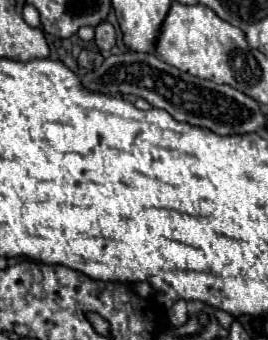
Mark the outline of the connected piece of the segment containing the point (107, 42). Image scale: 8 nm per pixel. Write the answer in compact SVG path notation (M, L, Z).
M103 22L99 24L99 28L95 28L95 44L101 52L109 52L115 46L115 40L117 40L115 28L109 22Z

